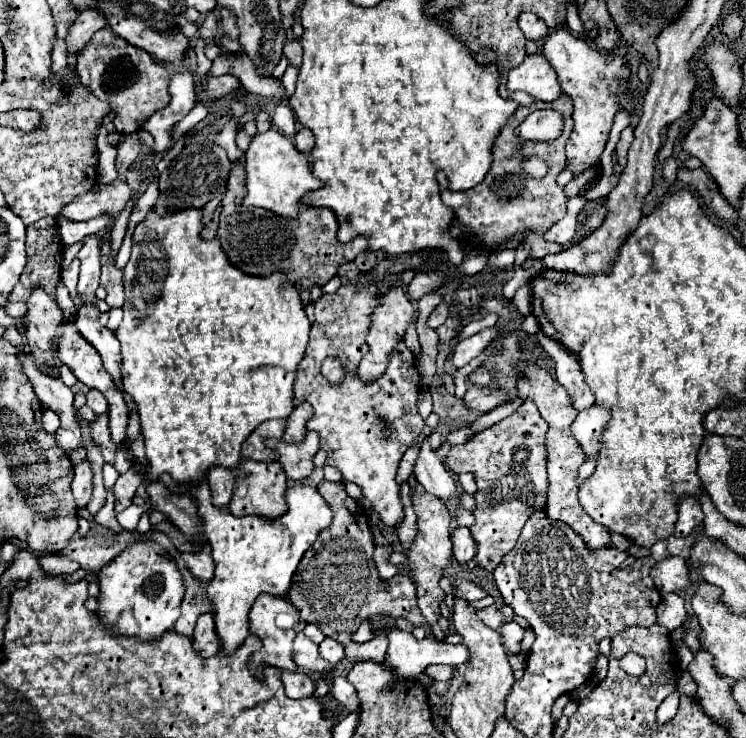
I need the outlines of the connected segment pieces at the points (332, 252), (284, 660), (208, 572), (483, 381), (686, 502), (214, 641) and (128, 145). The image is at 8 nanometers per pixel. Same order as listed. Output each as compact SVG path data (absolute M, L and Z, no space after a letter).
M240 164L232 166L232 176L228 180L228 192L222 198L222 216L226 220L218 226L218 240L228 262L240 268L248 276L270 276L274 272L284 272L296 276L298 288L312 288L314 284L324 286L330 278L338 274L344 262L352 262L360 252L366 250L364 238L354 238L348 244L336 240L338 222L328 208L310 208L306 214L306 204L300 204L300 216L296 220L284 220L274 212L262 208L244 208L242 200L246 196L244 178L246 172Z
M260 596L254 602L254 608L250 612L250 630L262 640L262 648L260 652L256 652L256 656L252 656L250 668L258 680L264 680L264 666L274 666L280 670L290 670L290 672L296 670L296 662L292 660L292 652L294 652L292 642L296 634L304 630L306 624L308 622L298 616L296 608L288 604L288 600L276 600L274 596Z
M194 552L194 554L182 554L188 570L198 578L198 580L212 580L214 576L214 560L210 554Z
M478 368L478 370L474 370L470 376L468 376L468 380L472 382L472 384L476 384L476 386L488 386L490 384L490 372L486 370L486 368Z
M696 498L680 500L680 514L678 514L674 536L688 536L696 526L702 524L702 520L704 520L704 514Z
M212 612L210 614L202 614L198 618L198 624L196 624L194 634L192 634L192 640L196 644L194 648L202 656L214 656L214 654L220 652L220 642L218 642L218 634L214 630L214 616L212 616Z
M134 132L132 136L122 136L120 146L118 146L118 158L116 158L118 176L124 176L130 168L130 164L140 158L140 146L142 146L142 142L140 142L138 132Z

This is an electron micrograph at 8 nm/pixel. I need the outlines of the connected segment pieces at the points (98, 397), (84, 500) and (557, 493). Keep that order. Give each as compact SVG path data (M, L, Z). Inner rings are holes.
M90 390L90 392L86 394L86 398L88 398L86 404L88 404L96 414L106 414L106 412L108 412L108 404L106 404L106 400L104 400L104 396L102 396L100 392Z
M84 460L82 464L74 466L74 482L72 482L72 494L76 498L78 510L86 508L90 498L92 498L92 468L88 464L88 460Z
M526 364L522 368L522 376L524 380L518 382L518 396L512 400L512 404L502 404L500 408L488 412L488 414L482 414L478 416L474 422L472 422L472 430L478 432L478 430L484 430L496 422L500 422L502 418L510 416L518 404L522 404L524 400L530 400L534 404L538 404L538 410L542 414L542 418L548 422L550 430L546 434L546 448L548 448L548 478L550 478L550 490L548 490L548 508L546 508L546 514L550 520L560 520L564 524L568 524L576 534L582 536L582 540L586 542L588 550L594 552L594 550L600 550L600 548L606 548L610 546L610 532L608 528L604 528L602 524L596 524L582 508L580 508L580 502L578 502L578 468L580 464L586 462L586 454L584 450L580 448L578 440L574 438L570 426L572 422L576 420L576 414L578 410L572 408L572 400L570 396L566 394L564 386L560 386L548 370L544 368L538 368L536 364Z

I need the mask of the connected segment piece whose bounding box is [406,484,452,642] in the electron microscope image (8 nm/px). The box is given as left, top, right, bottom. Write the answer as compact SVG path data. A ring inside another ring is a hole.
M420 484L416 486L416 492L412 496L412 504L418 516L418 536L416 542L412 544L412 548L406 552L408 556L408 568L412 572L412 578L418 586L418 606L424 614L424 618L428 620L430 628L436 634L436 640L442 642L446 638L444 630L438 626L438 618L442 616L440 612L440 604L444 602L444 592L440 590L438 582L444 576L444 568L452 562L452 542L450 542L450 514L444 506L444 502L440 502L436 496L428 494L424 488L420 488Z

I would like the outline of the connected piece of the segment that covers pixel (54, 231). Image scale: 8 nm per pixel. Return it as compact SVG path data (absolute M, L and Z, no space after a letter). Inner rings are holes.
M42 218L38 222L34 222L32 226L26 228L28 238L26 238L26 252L28 252L28 264L22 272L22 278L18 282L18 286L12 292L14 300L22 300L26 302L32 294L32 290L42 288L44 292L48 292L52 296L52 300L56 300L56 286L60 282L60 270L62 270L62 254L64 254L64 244L60 240L60 230L58 230L58 222L56 218Z

